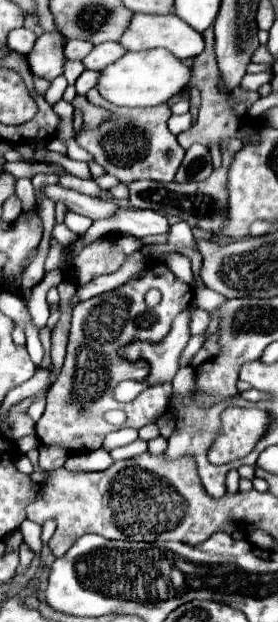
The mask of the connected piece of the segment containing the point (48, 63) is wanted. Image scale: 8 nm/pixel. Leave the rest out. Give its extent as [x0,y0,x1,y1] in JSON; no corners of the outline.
[28,32,64,80]

